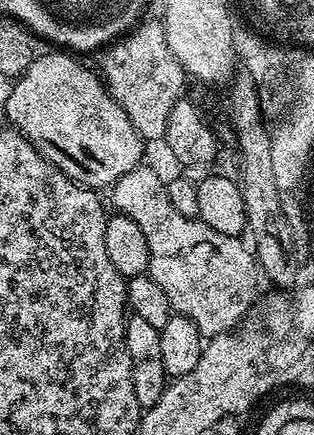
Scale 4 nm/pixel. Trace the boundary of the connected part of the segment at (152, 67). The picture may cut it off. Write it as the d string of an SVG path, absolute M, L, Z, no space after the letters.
M141 20L131 31L114 40L103 50L104 69L102 80L108 86L108 94L115 99L118 107L126 111L134 131L145 142L159 142L164 135L164 128L170 115L170 107L185 96L184 68L174 59L174 51L166 43L166 31L161 22Z

